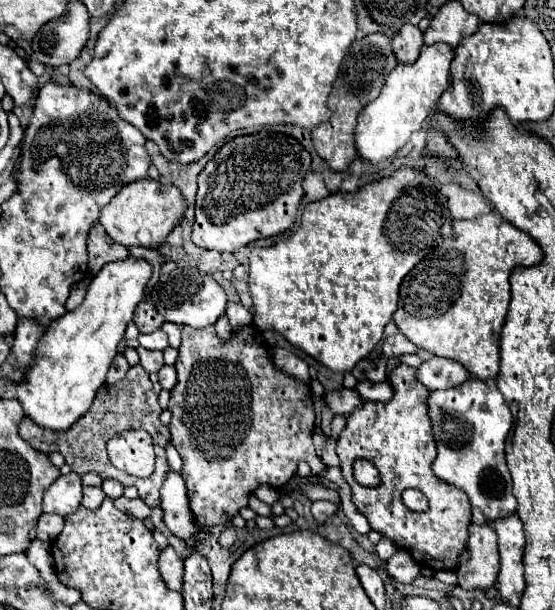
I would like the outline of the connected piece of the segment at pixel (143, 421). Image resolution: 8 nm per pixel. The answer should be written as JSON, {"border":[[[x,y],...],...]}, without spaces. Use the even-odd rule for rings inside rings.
{"border":[[[136,365],[136,367],[130,367],[130,371],[126,373],[126,377],[122,381],[118,381],[114,385],[102,385],[102,389],[98,389],[98,395],[96,395],[92,407],[82,415],[82,419],[70,431],[54,433],[50,429],[42,429],[40,425],[34,425],[34,421],[24,417],[18,425],[18,433],[26,443],[30,443],[34,449],[38,449],[42,453],[54,453],[54,451],[62,453],[66,463],[78,475],[84,475],[86,471],[94,471],[102,479],[118,479],[124,487],[134,485],[140,491],[140,499],[148,507],[156,507],[158,493],[162,489],[162,481],[166,481],[166,473],[170,471],[168,461],[166,461],[166,445],[170,441],[170,431],[166,425],[160,423],[160,419],[158,419],[160,413],[162,413],[162,409],[158,405],[158,395],[152,391],[152,383],[148,379],[148,373],[140,365]],[[128,429],[144,429],[146,433],[150,433],[150,437],[154,441],[156,471],[154,471],[154,475],[150,475],[146,479],[130,477],[128,473],[118,471],[106,455],[106,441],[122,431],[128,431]]]}

